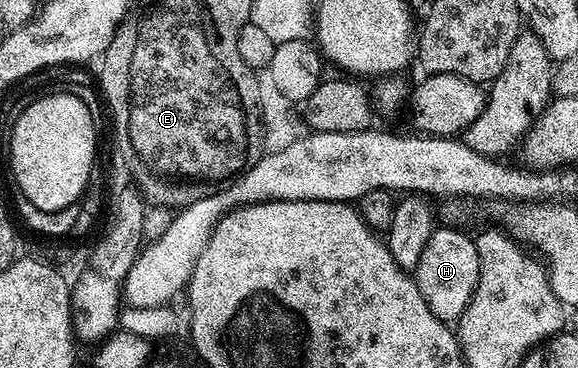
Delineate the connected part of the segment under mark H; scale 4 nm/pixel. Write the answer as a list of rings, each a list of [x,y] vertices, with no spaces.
[[[440,225],[426,241],[418,261],[414,278],[430,313],[449,325],[455,324],[460,315],[470,305],[474,297],[474,289],[478,285],[480,266],[478,265],[478,249],[476,240],[470,234],[463,235],[460,229],[452,225]]]

